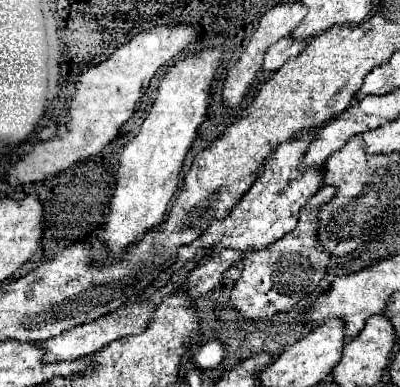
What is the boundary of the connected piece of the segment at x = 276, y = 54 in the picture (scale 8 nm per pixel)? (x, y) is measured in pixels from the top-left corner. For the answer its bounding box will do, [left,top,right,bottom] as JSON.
[263,36,309,72]

